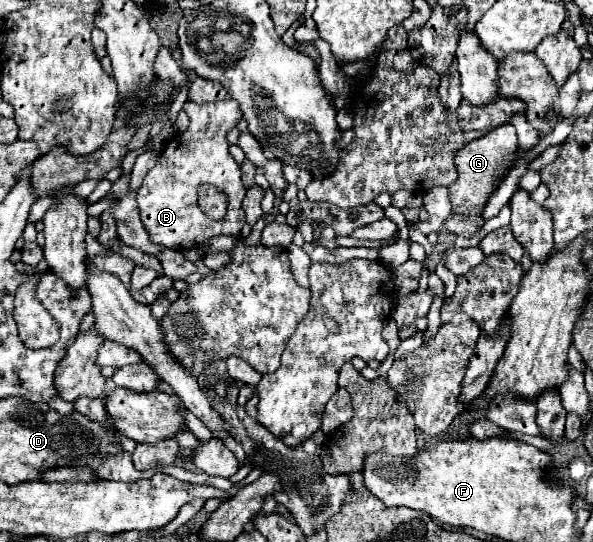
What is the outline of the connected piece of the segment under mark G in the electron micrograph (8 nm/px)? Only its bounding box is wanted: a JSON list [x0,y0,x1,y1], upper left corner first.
[444,122,518,236]

